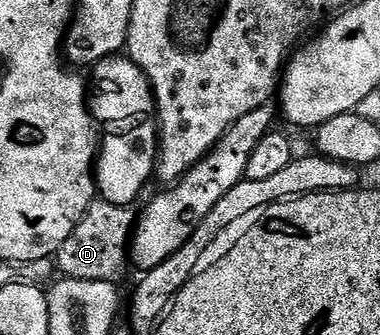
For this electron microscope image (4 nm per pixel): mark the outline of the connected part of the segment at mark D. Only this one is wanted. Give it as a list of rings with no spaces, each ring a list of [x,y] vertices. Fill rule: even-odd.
[[[97,198],[91,202],[77,228],[61,246],[55,257],[64,277],[89,280],[90,282],[112,281],[127,260],[130,237],[134,231],[137,214],[132,207],[115,205]]]

